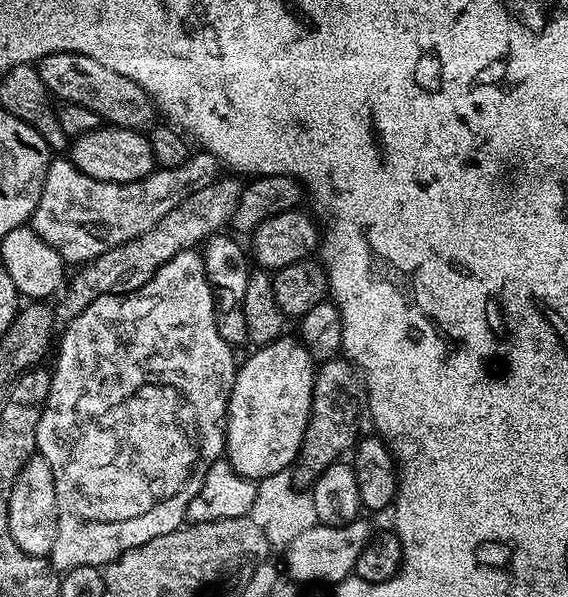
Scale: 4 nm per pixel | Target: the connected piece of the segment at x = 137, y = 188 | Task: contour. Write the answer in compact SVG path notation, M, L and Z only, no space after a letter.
M200 150L189 155L188 160L177 168L157 167L146 178L119 184L98 182L90 174L82 174L73 166L71 159L56 158L48 165L46 182L38 198L38 206L32 211L30 226L69 265L83 266L88 261L122 246L150 230L170 210L174 210L194 190L210 186L221 175L222 165L215 156Z

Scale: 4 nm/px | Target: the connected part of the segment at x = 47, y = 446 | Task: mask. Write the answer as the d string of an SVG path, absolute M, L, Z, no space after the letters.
M196 250L174 254L174 258L170 258L135 292L98 298L63 325L58 336L56 368L54 367L52 372L50 394L44 403L42 418L38 418L36 431L37 453L46 458L46 462L50 462L50 474L54 474L56 537L50 553L50 564L52 560L53 566L58 570L57 573L63 574L72 568L87 564L95 568L106 566L110 561L117 560L127 548L142 546L150 542L150 538L162 538L162 534L170 534L185 523L186 506L190 498L198 494L198 486L202 486L206 470L225 455L224 427L228 421L228 403L238 367L238 360L232 357L232 352L234 352L233 345L225 342L222 334L218 334L212 287L204 269L204 257Z

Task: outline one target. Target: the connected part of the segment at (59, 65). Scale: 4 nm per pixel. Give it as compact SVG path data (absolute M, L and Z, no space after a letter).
M55 52L43 56L38 61L40 77L46 82L49 92L57 101L66 104L86 106L86 110L94 110L101 121L118 128L143 129L143 124L151 125L154 105L152 99L138 86L138 82L130 82L122 74L114 74L114 70L102 66L102 62L94 62L94 58L86 58L81 52Z

